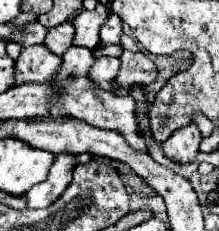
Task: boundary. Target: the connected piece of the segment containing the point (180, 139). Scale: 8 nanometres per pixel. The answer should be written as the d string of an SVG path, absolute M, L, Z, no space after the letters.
M188 125L184 129L178 129L164 145L164 157L170 159L172 163L182 163L182 165L188 165L188 163L194 163L196 161L196 155L198 155L198 147L200 147L200 131L196 125Z

